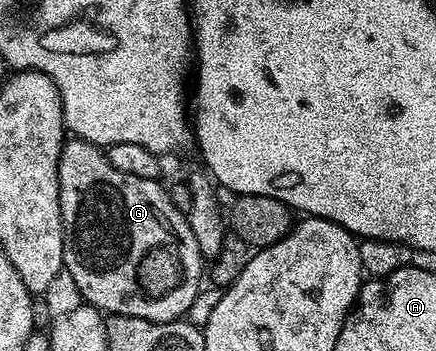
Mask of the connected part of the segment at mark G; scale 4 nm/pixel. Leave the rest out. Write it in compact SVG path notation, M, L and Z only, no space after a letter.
M79 139L65 140L60 148L60 162L58 163L58 187L60 188L60 222L64 228L64 269L73 277L74 283L80 292L81 298L87 304L95 307L104 315L121 313L127 317L137 317L147 321L179 321L187 314L194 299L202 292L200 277L205 276L206 265L198 251L198 243L194 239L194 231L190 231L187 216L174 207L170 201L167 188L159 180L138 179L138 175L126 175L111 165L105 150L98 145L92 145L88 141Z

